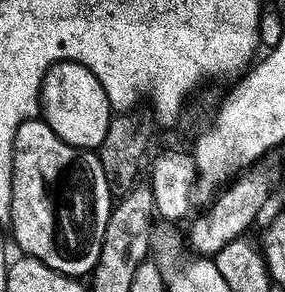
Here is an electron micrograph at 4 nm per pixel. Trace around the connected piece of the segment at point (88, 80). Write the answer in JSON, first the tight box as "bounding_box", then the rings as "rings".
{"bounding_box":[40,62,112,152],"rings":[[[58,62],[48,68],[42,81],[40,114],[50,125],[52,132],[60,136],[60,140],[86,152],[97,151],[98,145],[104,140],[104,132],[108,132],[112,117],[110,101],[100,80],[87,66],[79,62]]]}

